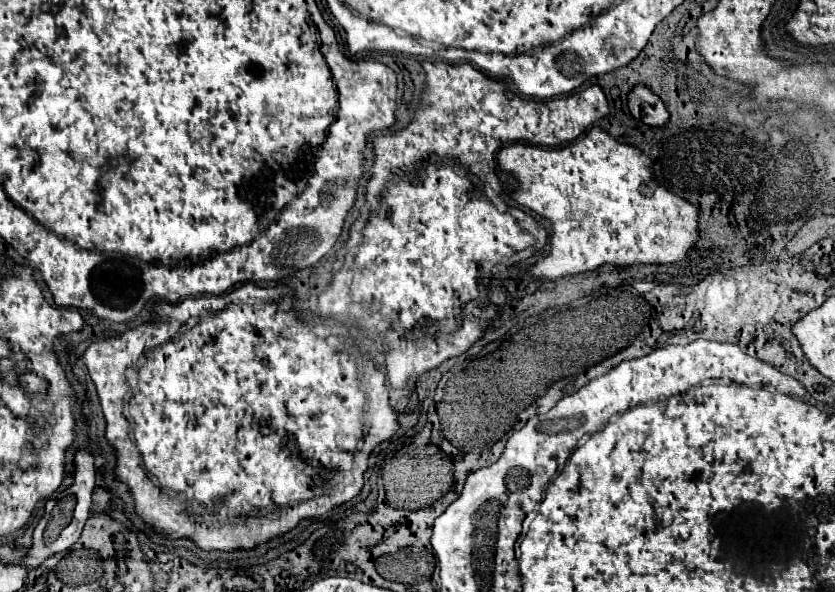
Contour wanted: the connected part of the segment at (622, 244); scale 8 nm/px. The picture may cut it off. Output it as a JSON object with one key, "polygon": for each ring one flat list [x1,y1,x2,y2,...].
{"polygon":[[593,126,575,142,559,148,509,144,497,154,499,168,515,176,517,186,509,194,519,206,527,206,541,218,551,222,551,250,545,258,529,268,533,278,557,280,563,276,583,274,603,264,633,266,633,264,671,264,685,260,689,250,699,240,699,208,681,196,657,186,651,198,641,194,641,184,653,180,651,158,631,144,611,138,601,126]]}

